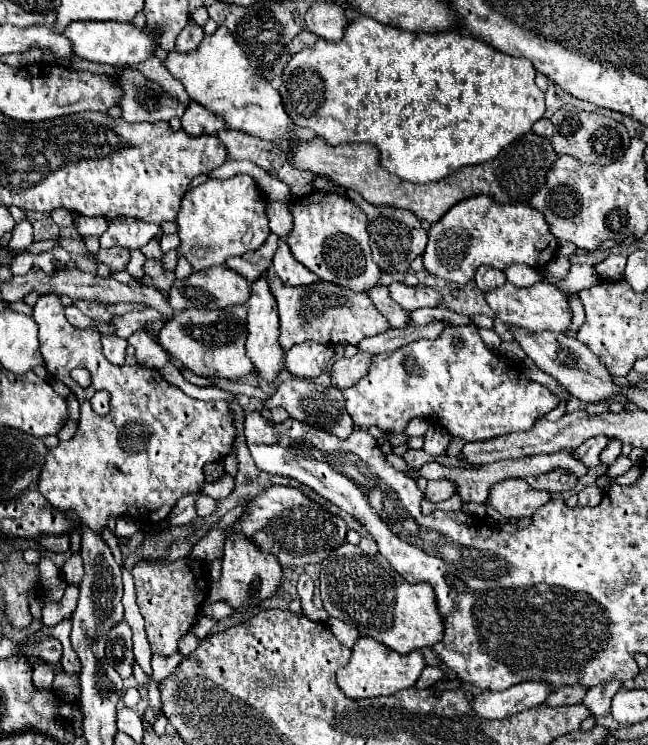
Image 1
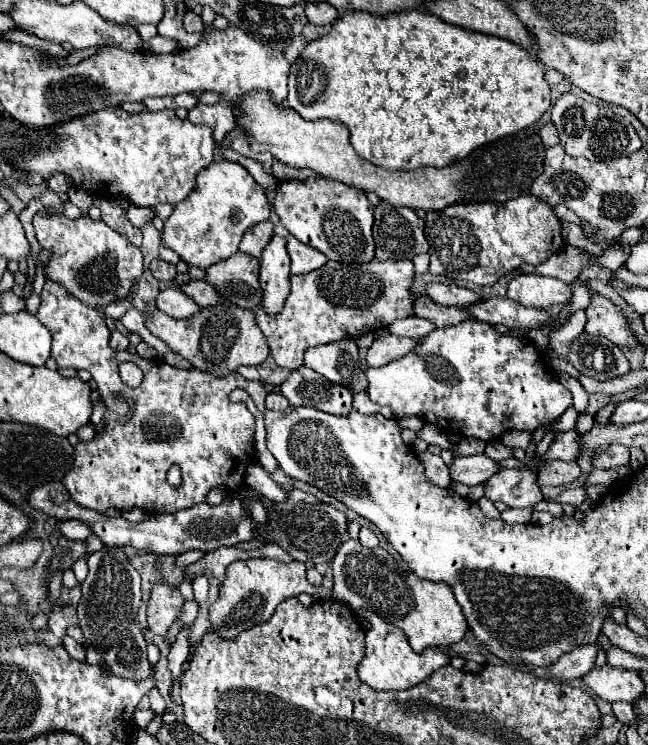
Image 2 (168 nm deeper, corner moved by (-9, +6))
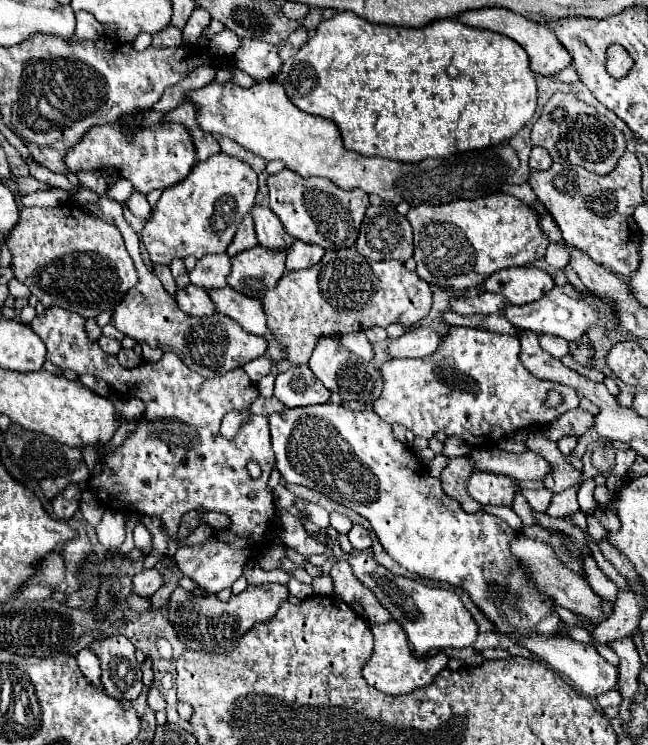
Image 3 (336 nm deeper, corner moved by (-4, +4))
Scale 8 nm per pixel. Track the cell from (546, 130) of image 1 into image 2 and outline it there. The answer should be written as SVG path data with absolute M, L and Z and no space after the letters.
M553 123L543 125L543 127L539 129L539 135L541 135L541 139L543 139L543 145L545 145L545 147L551 147L551 145L559 143L559 135L557 135L557 129L553 127Z

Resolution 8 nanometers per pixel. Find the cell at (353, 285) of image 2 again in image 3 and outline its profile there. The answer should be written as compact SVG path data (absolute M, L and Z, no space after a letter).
M354 247L326 251L326 255L308 269L288 271L278 281L274 289L264 295L264 313L270 325L270 331L286 345L288 361L306 365L312 349L316 347L318 335L346 335L356 331L366 331L370 327L388 327L390 323L402 323L404 327L412 327L422 321L432 305L432 289L422 281L416 273L410 273L398 261L366 261Z

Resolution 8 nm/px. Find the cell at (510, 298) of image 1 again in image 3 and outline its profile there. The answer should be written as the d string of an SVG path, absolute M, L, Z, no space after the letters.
M526 265L502 269L494 277L488 277L482 287L492 293L502 293L512 305L526 305L544 297L554 287L554 279L542 269Z

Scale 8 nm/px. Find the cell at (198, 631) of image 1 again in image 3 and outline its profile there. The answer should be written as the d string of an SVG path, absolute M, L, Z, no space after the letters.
M154 685L150 687L148 692L148 705L150 705L154 711L164 711L164 709L166 709L166 701Z

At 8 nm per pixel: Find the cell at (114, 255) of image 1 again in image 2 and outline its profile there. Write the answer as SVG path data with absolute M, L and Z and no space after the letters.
M35 215L33 227L39 245L53 253L45 277L63 283L67 291L71 291L71 295L75 295L83 303L89 303L89 307L107 307L109 303L127 297L133 283L143 273L141 251L123 235L109 229L103 221L91 221L89 217L69 219L65 215Z

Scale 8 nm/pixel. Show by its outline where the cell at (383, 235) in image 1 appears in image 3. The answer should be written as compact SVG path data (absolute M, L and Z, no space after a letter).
M368 205L356 249L370 261L406 261L412 257L412 227L406 217L382 205Z

